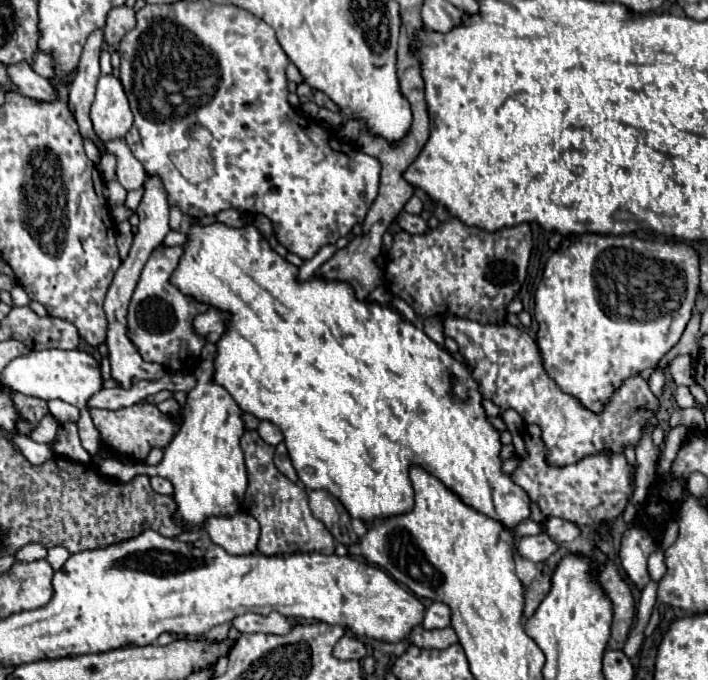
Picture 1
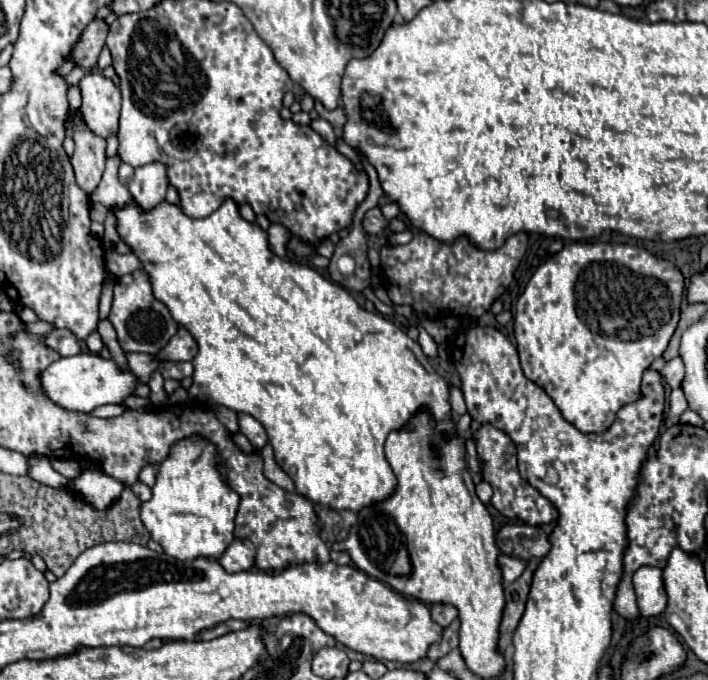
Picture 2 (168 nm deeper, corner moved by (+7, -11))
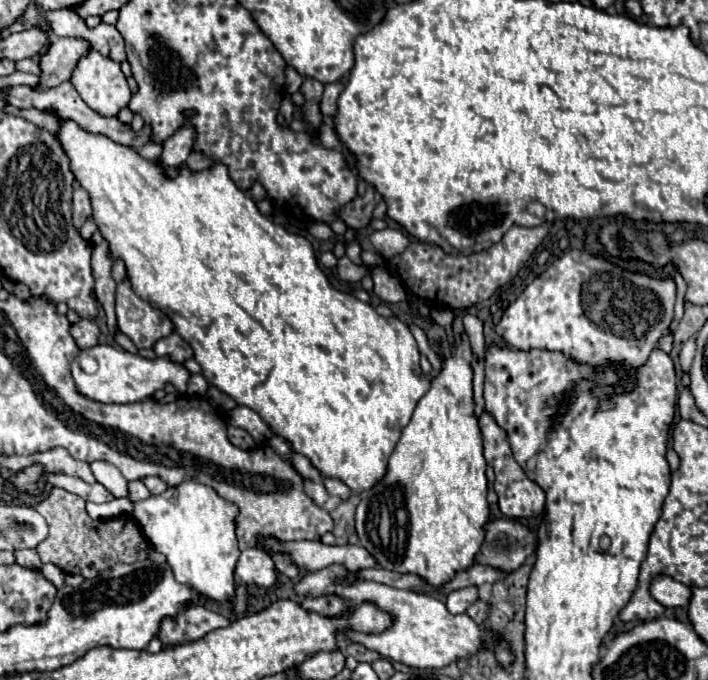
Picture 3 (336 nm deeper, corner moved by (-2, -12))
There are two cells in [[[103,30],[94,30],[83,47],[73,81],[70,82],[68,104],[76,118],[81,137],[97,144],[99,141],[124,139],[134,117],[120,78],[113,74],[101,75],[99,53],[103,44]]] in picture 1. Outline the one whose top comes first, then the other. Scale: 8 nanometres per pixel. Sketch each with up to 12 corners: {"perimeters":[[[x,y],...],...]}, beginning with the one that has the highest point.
{"perimeters":[[[103,30],[83,47],[68,104],[81,137],[97,144],[90,108],[101,77]],[[99,77],[90,117],[100,141],[134,117],[120,78]]]}

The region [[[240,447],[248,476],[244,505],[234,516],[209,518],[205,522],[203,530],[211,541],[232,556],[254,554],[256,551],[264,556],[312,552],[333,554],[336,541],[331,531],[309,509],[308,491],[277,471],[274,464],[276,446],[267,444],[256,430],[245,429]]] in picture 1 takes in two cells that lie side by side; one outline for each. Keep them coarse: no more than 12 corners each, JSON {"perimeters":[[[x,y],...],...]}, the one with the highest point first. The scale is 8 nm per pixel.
{"perimeters":[[[245,429],[241,510],[264,556],[333,554],[308,491],[277,471],[276,446]],[[242,510],[203,530],[232,556],[257,551],[260,525]]]}

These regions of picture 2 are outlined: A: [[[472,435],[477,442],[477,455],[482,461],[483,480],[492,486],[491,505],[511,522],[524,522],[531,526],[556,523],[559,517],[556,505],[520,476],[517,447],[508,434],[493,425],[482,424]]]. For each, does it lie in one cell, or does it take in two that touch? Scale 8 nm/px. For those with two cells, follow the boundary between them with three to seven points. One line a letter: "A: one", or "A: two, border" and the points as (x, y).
A: one

